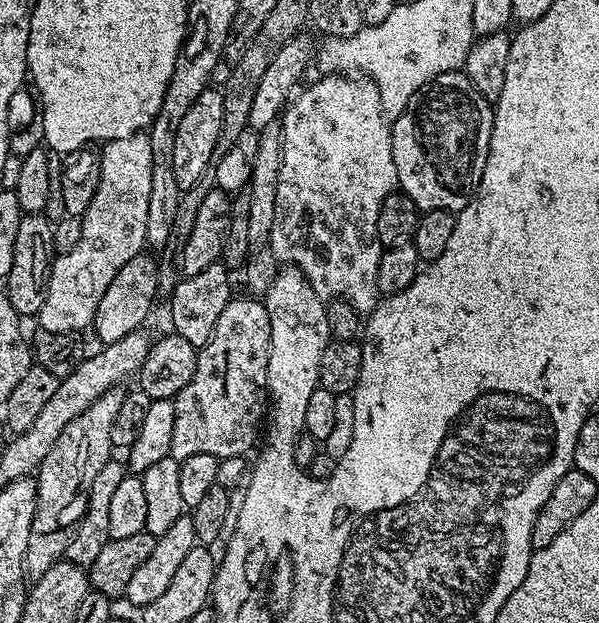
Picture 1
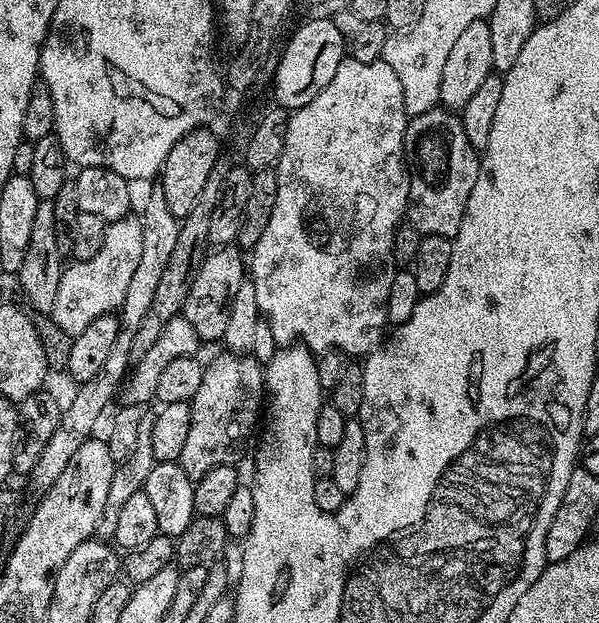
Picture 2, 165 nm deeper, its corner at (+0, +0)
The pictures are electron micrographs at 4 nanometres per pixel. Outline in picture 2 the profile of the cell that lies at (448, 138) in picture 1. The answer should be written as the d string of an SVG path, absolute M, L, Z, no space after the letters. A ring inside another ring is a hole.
M437 106L411 117L404 135L404 158L408 170L407 223L421 236L456 237L480 169L478 149L470 146L459 115Z

